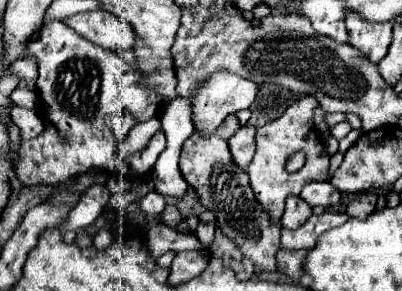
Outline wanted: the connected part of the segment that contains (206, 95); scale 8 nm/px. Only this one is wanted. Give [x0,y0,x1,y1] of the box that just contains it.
[191,71,259,135]

